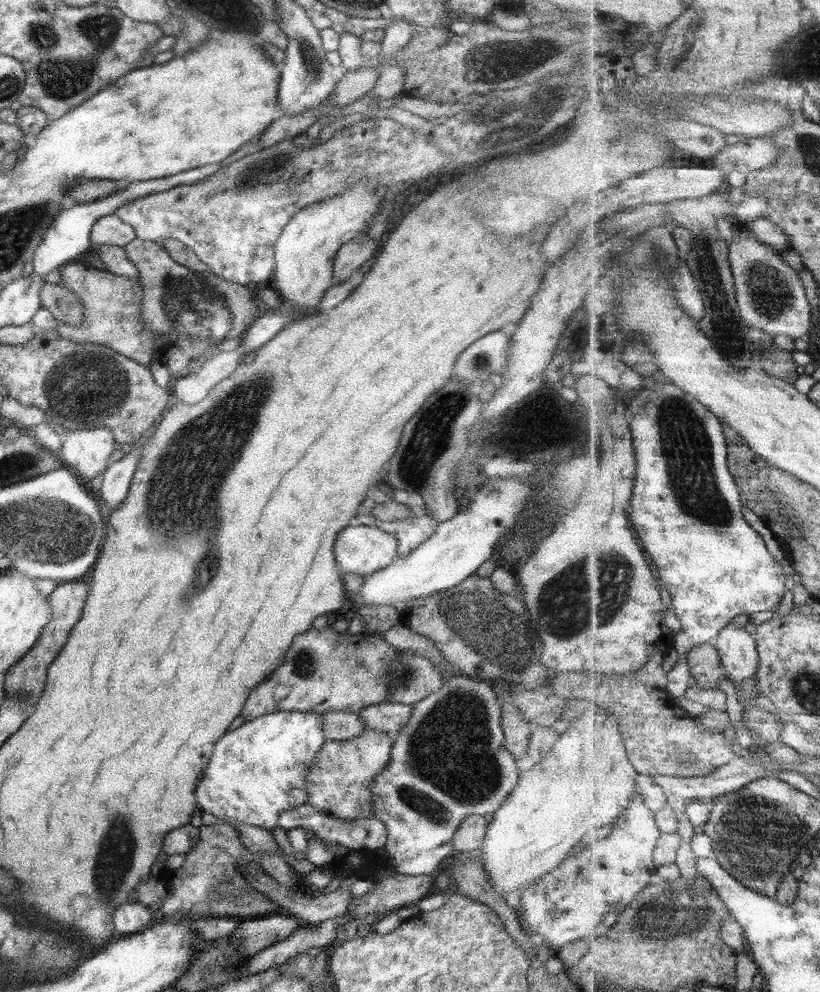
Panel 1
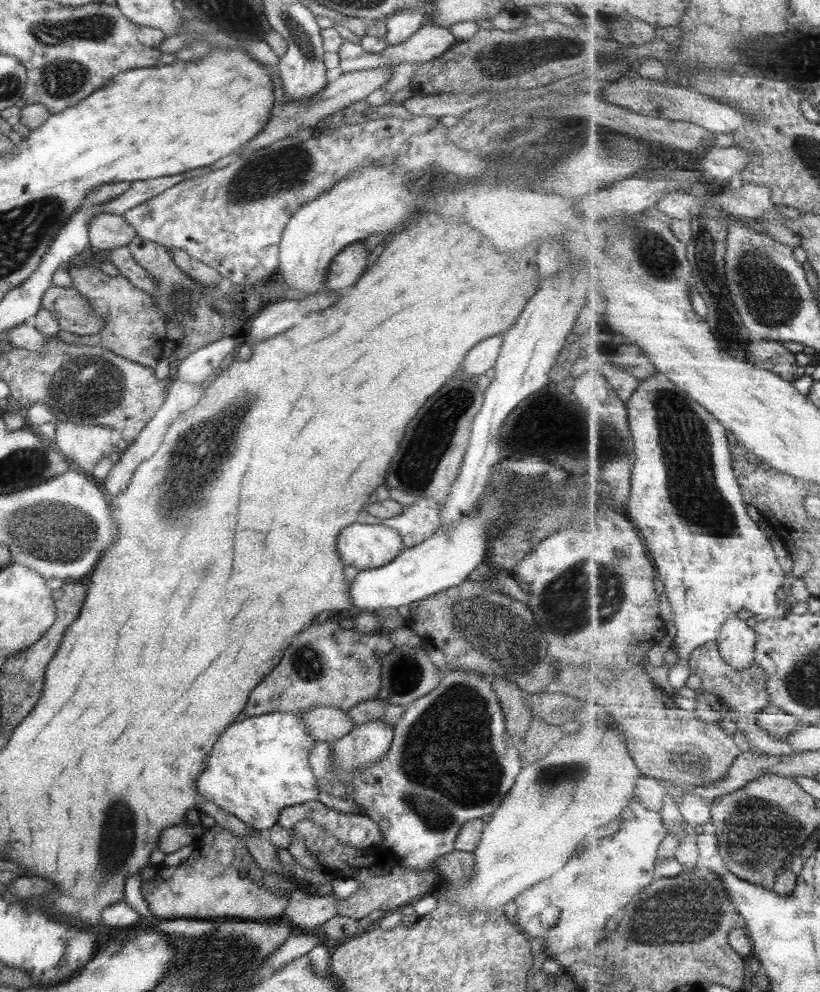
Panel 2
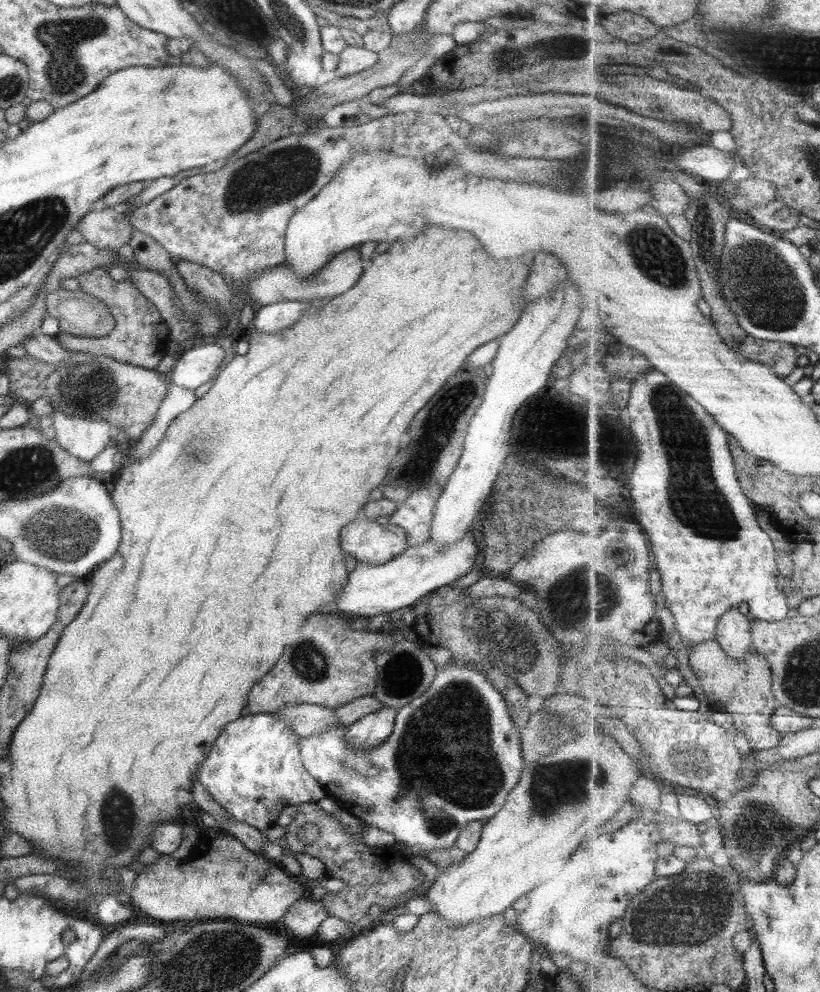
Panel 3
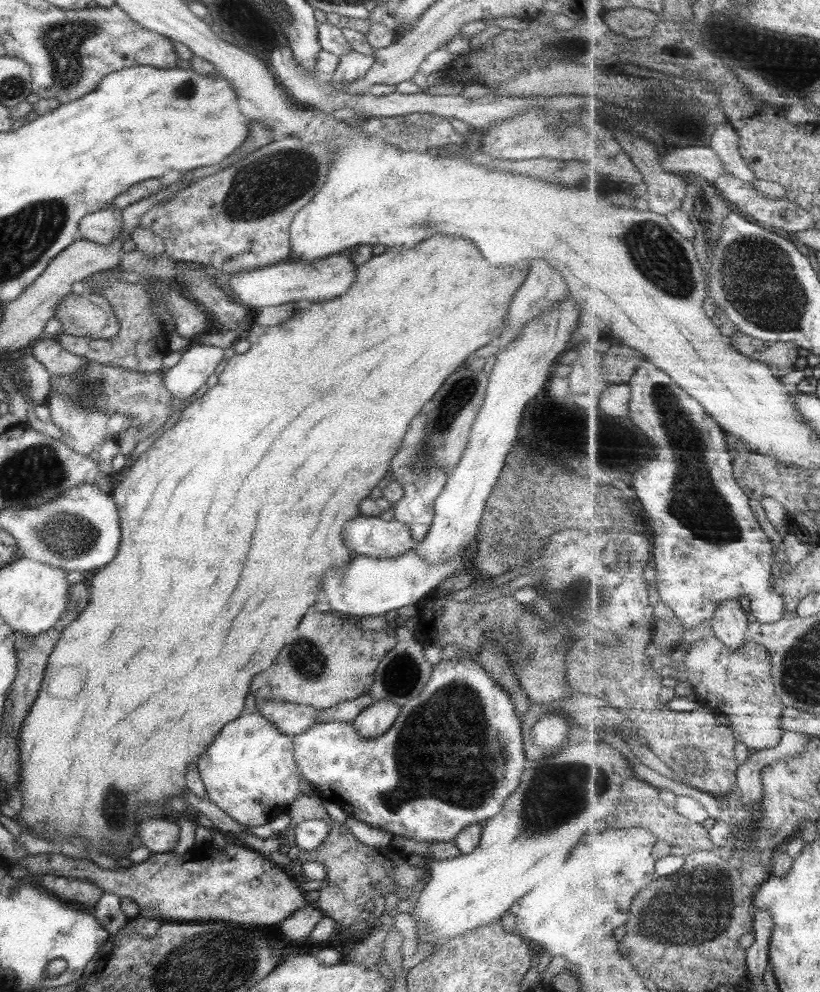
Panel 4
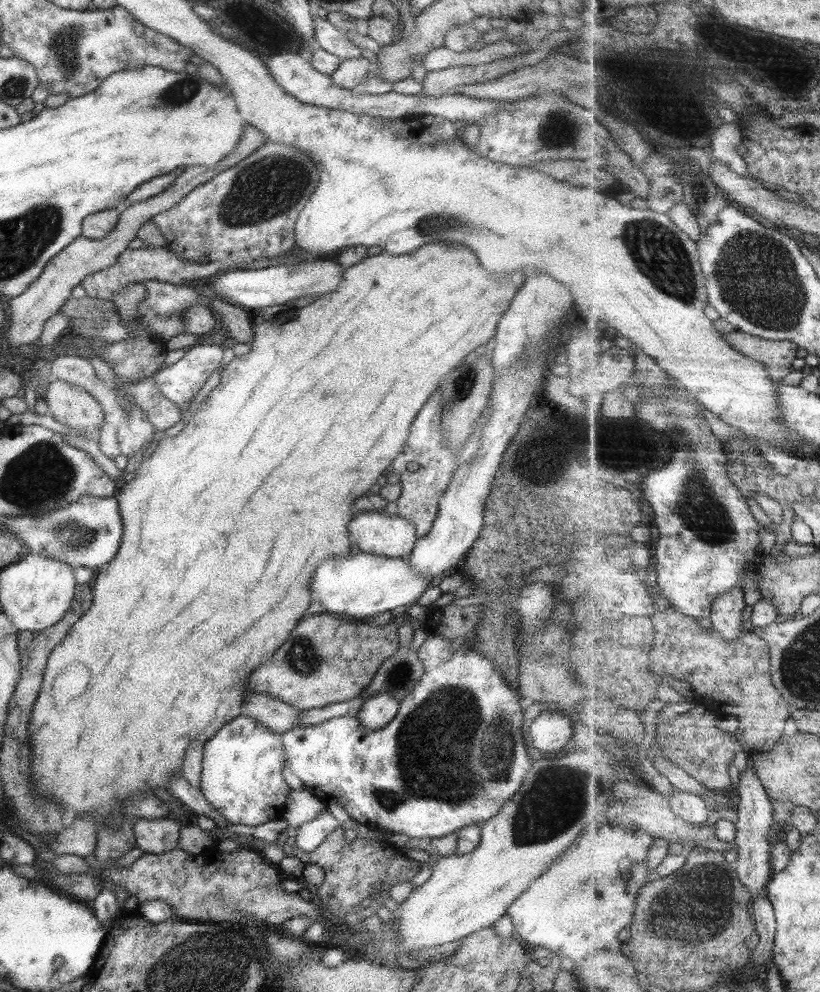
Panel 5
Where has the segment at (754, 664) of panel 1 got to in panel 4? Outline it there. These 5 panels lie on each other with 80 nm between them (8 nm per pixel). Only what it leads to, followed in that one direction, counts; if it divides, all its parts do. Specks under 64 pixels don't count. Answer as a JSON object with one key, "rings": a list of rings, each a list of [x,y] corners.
{"rings":[[[737,599],[726,600],[716,610],[716,615],[710,620],[714,635],[727,644],[729,648],[741,648],[748,638],[746,630],[752,621],[750,611],[741,608]]]}

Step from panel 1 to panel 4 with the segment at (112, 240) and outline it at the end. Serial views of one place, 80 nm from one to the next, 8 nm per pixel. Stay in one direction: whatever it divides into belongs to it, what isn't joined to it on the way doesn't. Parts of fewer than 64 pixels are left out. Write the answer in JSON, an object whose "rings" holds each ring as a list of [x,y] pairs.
{"rings":[[[108,205],[88,215],[83,215],[76,231],[81,234],[83,240],[95,244],[109,244],[122,232],[120,210]]]}

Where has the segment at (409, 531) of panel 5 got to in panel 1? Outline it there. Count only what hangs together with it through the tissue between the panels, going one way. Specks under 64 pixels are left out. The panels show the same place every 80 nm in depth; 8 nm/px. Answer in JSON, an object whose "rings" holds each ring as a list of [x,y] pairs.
{"rings":[[[348,524],[343,527],[333,543],[333,554],[336,569],[341,578],[344,574],[357,574],[367,577],[377,570],[385,568],[396,557],[396,540],[394,535],[383,532],[375,526]]]}

